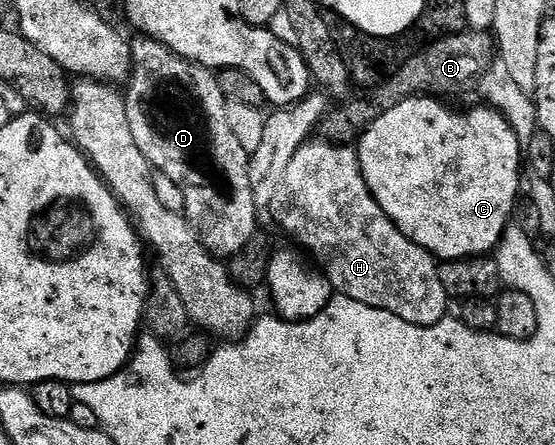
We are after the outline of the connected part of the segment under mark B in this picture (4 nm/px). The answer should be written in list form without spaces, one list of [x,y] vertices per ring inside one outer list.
[[[462,30],[459,34],[442,35],[424,50],[416,52],[412,58],[404,61],[401,69],[386,78],[380,86],[370,91],[371,102],[353,102],[347,100],[338,108],[324,114],[321,123],[322,137],[332,144],[351,144],[362,135],[363,131],[376,122],[389,108],[397,108],[397,104],[405,104],[407,98],[434,96],[446,99],[446,94],[467,94],[482,83],[485,72],[497,61],[497,47],[494,37],[486,30]]]

